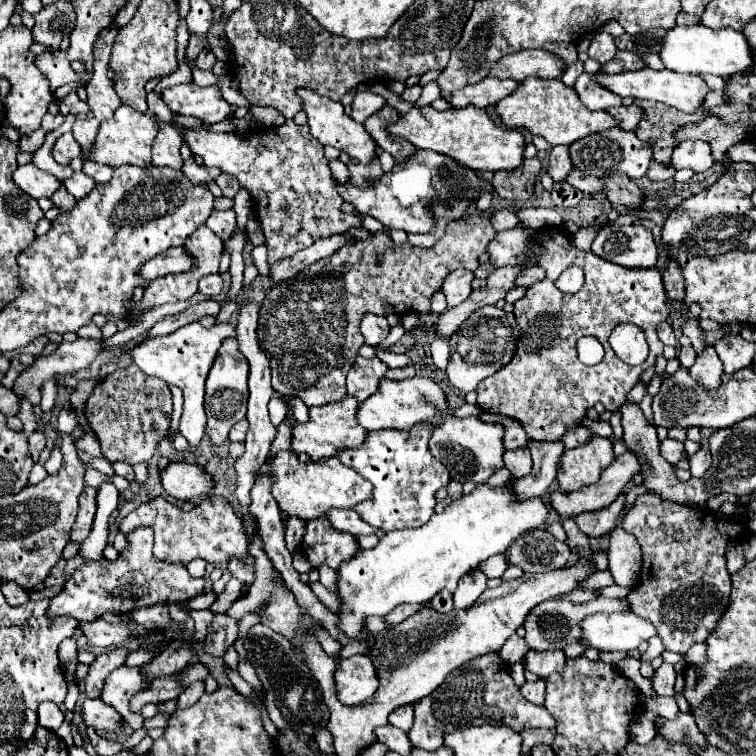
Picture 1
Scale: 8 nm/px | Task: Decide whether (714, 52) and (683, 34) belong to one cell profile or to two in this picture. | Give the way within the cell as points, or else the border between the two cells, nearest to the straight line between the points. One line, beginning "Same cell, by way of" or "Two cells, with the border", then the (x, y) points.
Same cell, by way of (699, 47)

